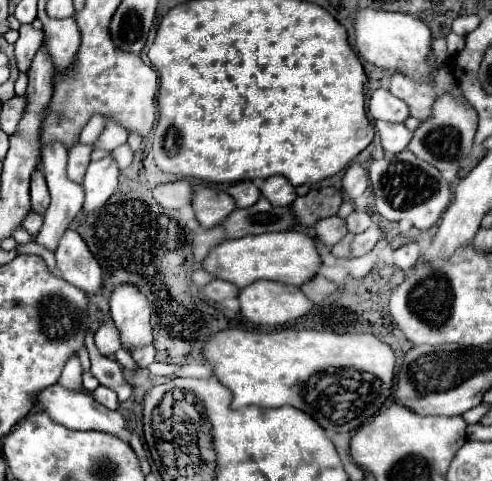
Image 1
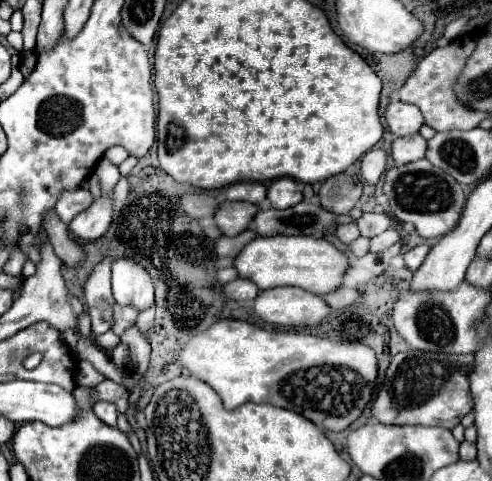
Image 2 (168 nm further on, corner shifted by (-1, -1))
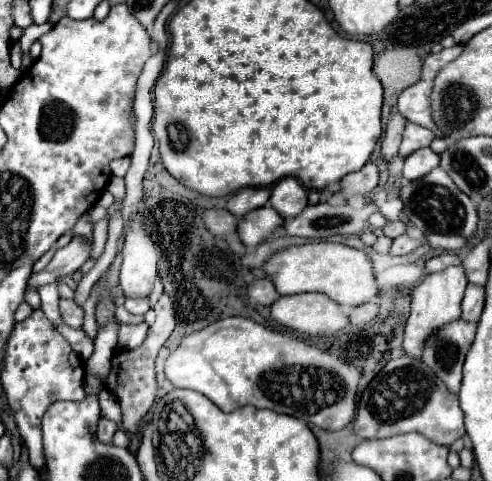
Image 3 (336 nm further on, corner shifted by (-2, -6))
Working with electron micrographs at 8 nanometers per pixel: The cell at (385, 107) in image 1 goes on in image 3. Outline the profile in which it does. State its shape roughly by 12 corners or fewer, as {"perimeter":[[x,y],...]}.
{"perimeter":[[408,122],[398,156],[430,146],[432,130]]}

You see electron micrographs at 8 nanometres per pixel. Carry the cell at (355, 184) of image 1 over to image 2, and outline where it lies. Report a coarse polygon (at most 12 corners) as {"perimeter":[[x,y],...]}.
{"perimeter":[[371,149],[361,159],[359,181],[375,185],[385,171],[387,155]]}

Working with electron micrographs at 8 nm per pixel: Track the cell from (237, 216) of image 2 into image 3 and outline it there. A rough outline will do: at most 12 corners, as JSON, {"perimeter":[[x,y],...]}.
{"perimeter":[[272,206],[238,220],[244,246],[256,248],[284,218]]}

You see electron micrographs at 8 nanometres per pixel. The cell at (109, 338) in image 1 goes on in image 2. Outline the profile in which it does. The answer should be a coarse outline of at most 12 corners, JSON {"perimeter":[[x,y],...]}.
{"perimeter":[[115,305],[115,327],[117,337],[125,333],[137,319],[133,307]]}

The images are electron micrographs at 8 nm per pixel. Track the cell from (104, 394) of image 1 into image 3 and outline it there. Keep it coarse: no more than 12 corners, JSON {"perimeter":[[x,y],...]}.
{"perimeter":[[100,418],[96,438],[110,444],[116,424]]}

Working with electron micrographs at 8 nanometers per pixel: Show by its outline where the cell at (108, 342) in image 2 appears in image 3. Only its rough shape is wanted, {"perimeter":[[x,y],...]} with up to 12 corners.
{"perimeter":[[60,298],[62,322],[82,328],[82,308]]}

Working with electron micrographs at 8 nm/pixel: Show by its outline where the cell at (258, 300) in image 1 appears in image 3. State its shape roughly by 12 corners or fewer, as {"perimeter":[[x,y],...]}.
{"perimeter":[[320,292],[280,296],[270,314],[306,336],[332,336],[350,322]]}

